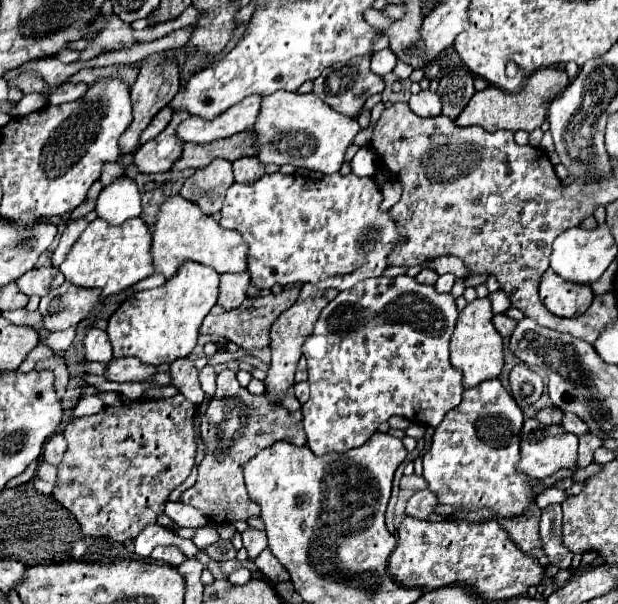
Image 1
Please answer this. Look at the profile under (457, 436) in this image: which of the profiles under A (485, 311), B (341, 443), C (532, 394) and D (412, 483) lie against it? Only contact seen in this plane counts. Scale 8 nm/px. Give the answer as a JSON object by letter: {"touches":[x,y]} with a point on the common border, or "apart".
{"A":{"touches":[481,382]},"B":{"touches":[451,409]},"C":{"touches":[514,400]},"D":{"touches":[425,480]}}

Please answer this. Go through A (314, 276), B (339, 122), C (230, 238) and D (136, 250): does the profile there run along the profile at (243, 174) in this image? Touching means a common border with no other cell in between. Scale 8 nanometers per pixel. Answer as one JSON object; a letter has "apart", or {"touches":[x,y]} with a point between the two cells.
{"A":{"touches":[252,182]},"B":{"touches":[260,160]},"C":"apart","D":"apart"}

